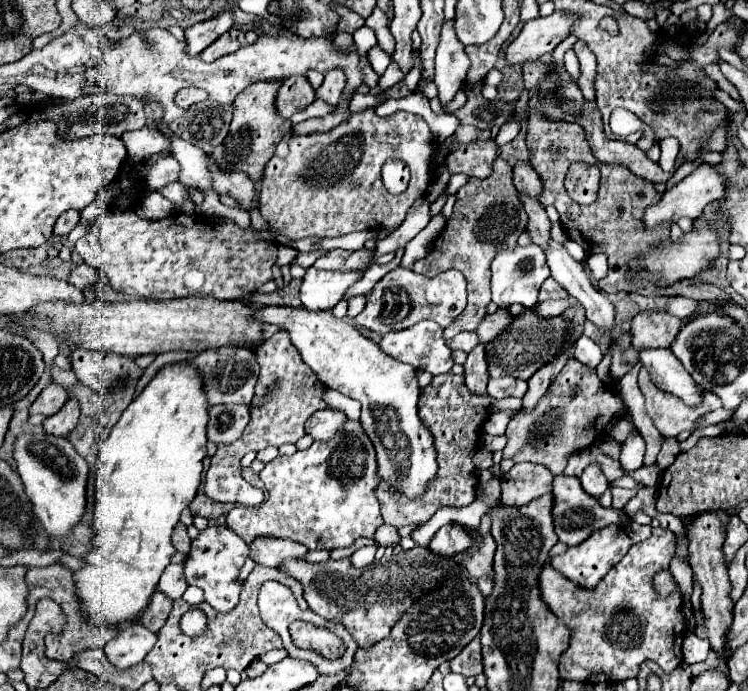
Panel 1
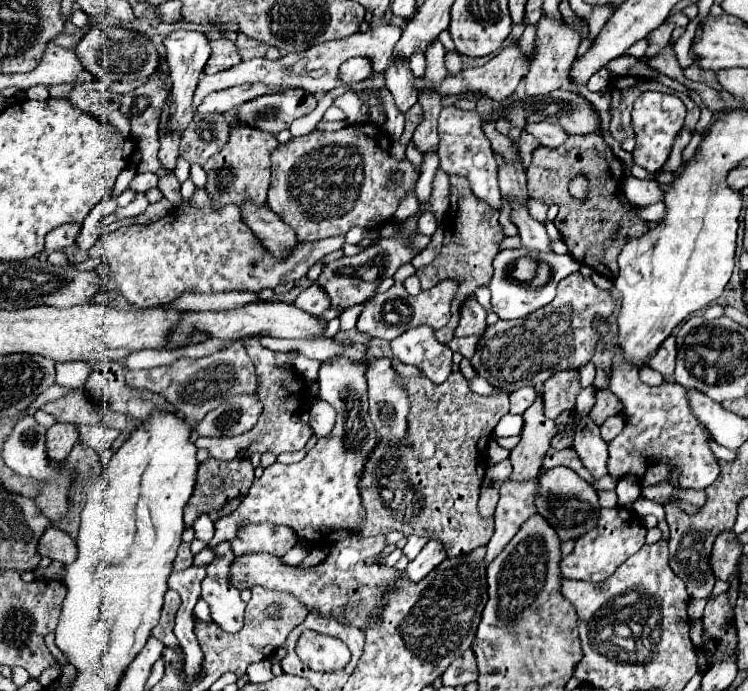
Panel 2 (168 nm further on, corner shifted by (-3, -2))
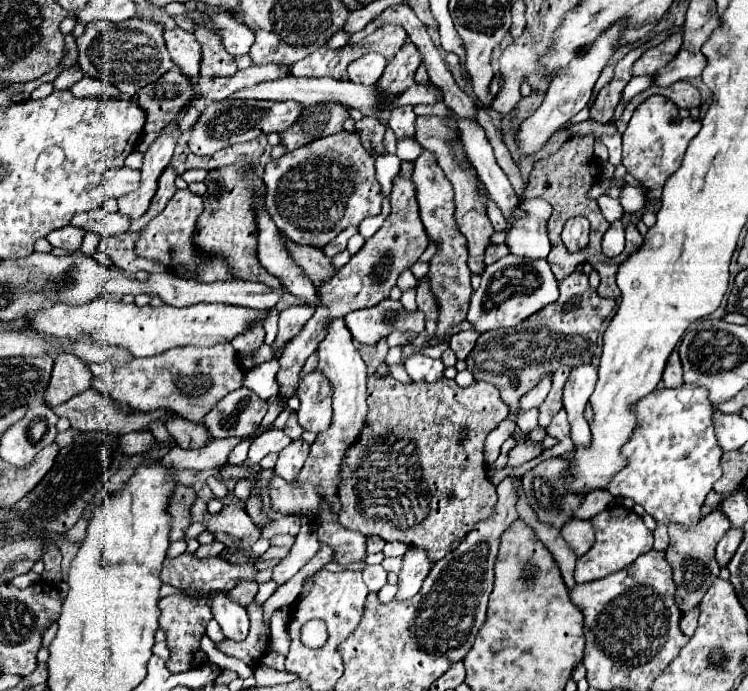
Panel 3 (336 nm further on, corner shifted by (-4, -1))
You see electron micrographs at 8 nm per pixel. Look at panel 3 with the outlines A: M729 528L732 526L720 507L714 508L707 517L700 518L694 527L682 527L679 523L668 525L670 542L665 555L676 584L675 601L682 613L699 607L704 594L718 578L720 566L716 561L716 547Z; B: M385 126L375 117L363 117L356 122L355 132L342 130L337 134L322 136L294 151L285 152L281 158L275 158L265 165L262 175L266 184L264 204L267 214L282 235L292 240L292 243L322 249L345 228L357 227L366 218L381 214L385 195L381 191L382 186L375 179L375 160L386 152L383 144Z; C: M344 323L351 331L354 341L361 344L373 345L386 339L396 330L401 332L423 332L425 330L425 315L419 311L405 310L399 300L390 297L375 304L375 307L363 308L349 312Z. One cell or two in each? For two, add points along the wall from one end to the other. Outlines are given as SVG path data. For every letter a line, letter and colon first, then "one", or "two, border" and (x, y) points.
A: one
B: two, border (356, 130), (362, 145), (375, 157)
C: one

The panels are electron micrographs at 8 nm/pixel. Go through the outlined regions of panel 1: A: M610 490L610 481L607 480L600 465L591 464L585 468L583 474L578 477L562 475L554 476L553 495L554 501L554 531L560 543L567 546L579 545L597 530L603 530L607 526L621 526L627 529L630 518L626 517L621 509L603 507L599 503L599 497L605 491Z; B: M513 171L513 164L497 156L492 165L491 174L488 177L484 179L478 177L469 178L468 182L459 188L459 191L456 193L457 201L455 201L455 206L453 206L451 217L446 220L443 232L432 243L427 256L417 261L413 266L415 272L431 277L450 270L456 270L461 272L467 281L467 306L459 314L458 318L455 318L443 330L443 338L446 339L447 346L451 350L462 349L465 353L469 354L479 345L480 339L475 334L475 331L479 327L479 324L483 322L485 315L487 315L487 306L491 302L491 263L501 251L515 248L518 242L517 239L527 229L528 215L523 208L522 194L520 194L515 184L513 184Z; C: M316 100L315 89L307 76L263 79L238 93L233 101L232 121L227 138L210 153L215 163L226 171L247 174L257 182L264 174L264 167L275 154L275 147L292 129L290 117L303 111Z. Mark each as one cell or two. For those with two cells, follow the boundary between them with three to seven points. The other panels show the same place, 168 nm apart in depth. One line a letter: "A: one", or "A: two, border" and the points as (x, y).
A: two, border (578, 477), (580, 485), (598, 500)
B: two, border (474, 331), (463, 330), (446, 340)
C: two, border (284, 78), (278, 88), (275, 108), (283, 117), (289, 119)

